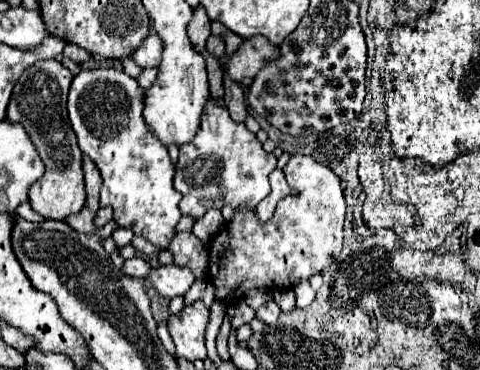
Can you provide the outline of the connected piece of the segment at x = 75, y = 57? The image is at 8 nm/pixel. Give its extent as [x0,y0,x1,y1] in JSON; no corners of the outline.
[62,43,92,63]

